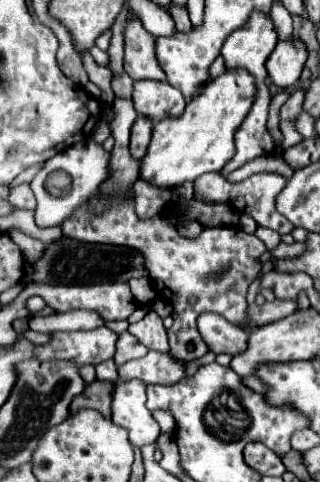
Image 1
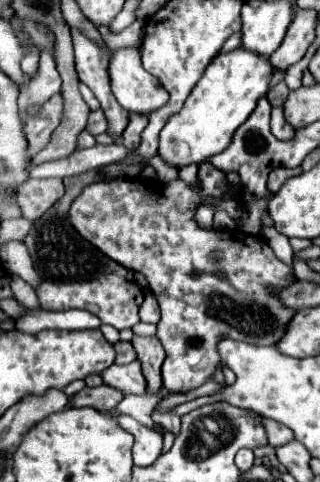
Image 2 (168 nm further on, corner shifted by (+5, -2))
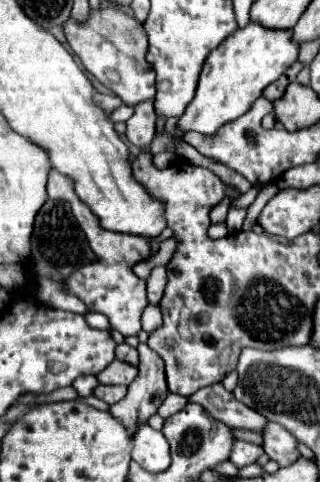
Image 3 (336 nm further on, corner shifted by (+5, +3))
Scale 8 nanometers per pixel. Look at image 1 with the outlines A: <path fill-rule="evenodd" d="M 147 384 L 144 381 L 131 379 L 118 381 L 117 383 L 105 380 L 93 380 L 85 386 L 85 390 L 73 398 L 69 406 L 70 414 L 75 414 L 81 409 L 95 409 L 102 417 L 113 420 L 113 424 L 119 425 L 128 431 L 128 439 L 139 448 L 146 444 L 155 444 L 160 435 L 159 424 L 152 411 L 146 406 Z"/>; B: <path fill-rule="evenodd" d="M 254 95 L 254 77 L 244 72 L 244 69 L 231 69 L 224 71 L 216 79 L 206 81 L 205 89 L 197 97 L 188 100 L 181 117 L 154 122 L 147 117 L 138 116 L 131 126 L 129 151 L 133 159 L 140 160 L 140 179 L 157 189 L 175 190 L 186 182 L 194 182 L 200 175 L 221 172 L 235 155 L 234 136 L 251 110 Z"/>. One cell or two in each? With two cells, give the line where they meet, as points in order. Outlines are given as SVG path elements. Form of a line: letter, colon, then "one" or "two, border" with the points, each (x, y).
A: two, border (115, 383), (110, 400), (112, 419)
B: two, border (154, 122), (146, 150), (139, 159)

